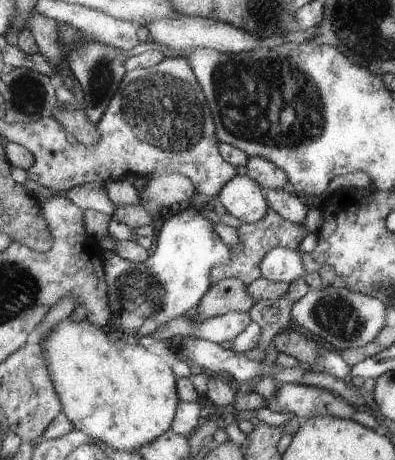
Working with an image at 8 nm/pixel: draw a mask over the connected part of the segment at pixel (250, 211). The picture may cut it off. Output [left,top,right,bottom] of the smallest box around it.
[218,174,270,223]

